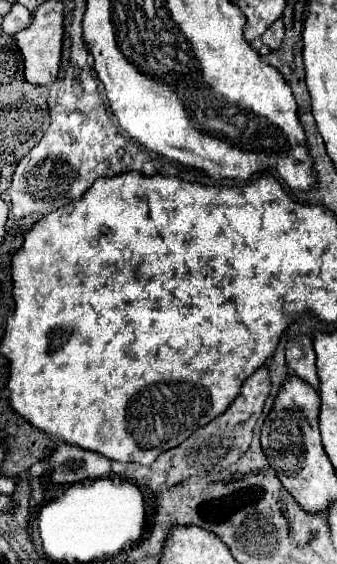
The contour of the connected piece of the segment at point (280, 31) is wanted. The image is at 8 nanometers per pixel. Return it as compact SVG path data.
M277 20L275 24L271 24L271 26L267 28L267 32L261 36L261 40L263 40L263 44L267 44L271 50L277 50L277 48L281 46L281 42L283 42L283 36L285 36L285 26L283 26L281 20Z

